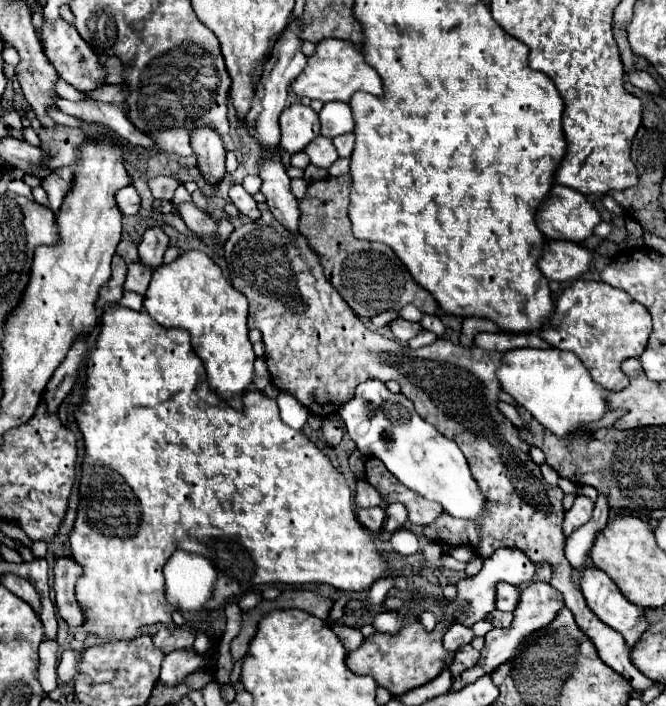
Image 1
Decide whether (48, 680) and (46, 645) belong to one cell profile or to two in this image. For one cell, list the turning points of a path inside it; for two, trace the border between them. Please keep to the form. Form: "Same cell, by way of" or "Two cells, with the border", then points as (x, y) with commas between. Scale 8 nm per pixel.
Same cell, by way of (49, 663)

